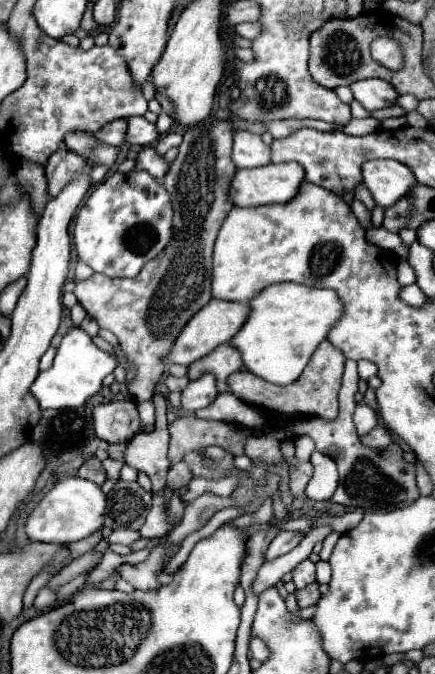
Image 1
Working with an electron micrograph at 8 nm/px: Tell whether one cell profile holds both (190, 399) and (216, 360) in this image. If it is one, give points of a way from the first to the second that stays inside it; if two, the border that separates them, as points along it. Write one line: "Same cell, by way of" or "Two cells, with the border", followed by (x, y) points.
Two cells, with the border (190, 380), (197, 380), (199, 377), (202, 377), (207, 373), (212, 373), (212, 376), (216, 377), (216, 386), (218, 389), (218, 394)

